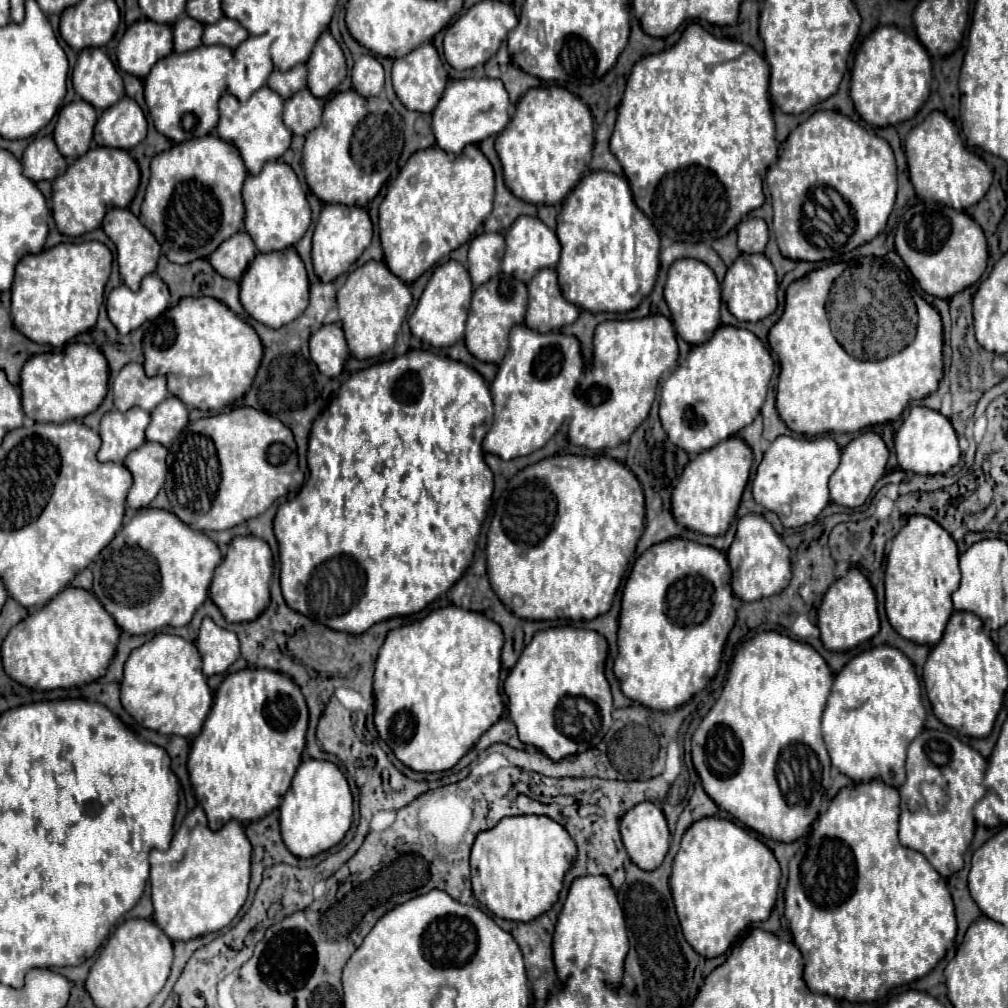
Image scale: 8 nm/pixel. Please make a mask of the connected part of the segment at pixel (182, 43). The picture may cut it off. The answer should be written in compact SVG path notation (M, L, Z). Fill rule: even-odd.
M181 16L173 24L173 52L187 52L189 48L201 46L201 36L203 36L203 24L189 16Z

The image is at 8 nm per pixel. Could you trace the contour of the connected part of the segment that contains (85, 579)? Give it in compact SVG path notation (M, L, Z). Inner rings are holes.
M85 568L83 572L79 572L75 578L73 578L73 586L75 588L83 588L83 590L91 590L91 582L93 582L93 576L91 576L91 570Z

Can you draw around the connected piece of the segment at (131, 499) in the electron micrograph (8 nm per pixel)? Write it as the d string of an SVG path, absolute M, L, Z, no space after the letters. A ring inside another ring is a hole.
M145 442L141 448L129 452L125 466L133 476L133 486L127 494L127 506L133 510L149 506L165 484L167 450L157 442Z

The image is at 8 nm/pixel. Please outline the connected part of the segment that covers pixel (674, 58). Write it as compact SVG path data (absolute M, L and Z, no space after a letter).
M691 24L681 40L659 54L641 58L627 80L627 88L623 92L623 100L619 104L619 114L617 114L617 124L611 136L611 152L617 156L617 160L623 166L623 172L627 180L631 182L631 190L635 196L635 204L639 210L653 222L657 232L661 236L667 236L675 242L703 242L703 240L717 240L723 238L727 232L731 232L745 214L751 210L759 208L765 202L763 194L763 178L767 168L777 160L777 144L775 144L775 124L773 124L773 114L771 114L771 102L769 102L769 64L759 56L751 46L741 44L737 40L727 40L727 38L713 38L709 32L705 32L701 26Z

